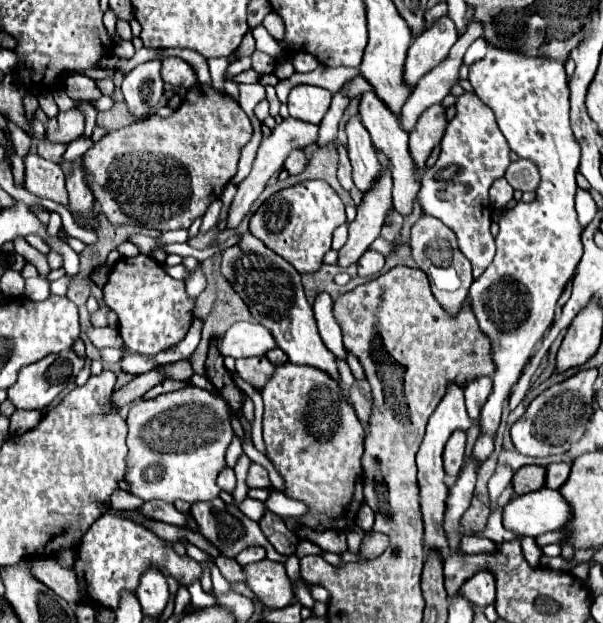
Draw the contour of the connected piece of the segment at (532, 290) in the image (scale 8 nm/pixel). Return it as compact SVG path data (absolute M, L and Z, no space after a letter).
M490 46L486 56L470 66L468 80L478 98L494 110L498 126L510 148L520 158L530 158L538 164L542 182L536 190L534 202L522 202L500 212L496 256L484 274L472 282L468 294L470 308L480 324L480 330L492 344L490 354L496 370L492 374L492 394L488 396L480 414L480 436L470 458L464 462L460 476L448 488L444 532L448 538L448 550L456 554L462 554L460 518L470 506L480 464L494 452L494 438L500 426L502 408L512 396L512 390L518 384L536 344L552 324L556 302L566 282L574 276L578 260L582 258L582 226L574 208L580 148L568 120L570 104L564 64L546 56L526 56L514 48Z

